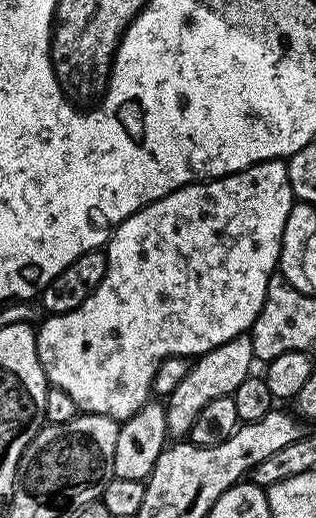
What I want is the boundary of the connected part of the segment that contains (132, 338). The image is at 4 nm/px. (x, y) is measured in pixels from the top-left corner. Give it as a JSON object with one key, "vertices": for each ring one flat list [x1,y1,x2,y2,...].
{"vertices":[[269,159,243,171,223,175,221,179,189,183,186,187,173,191,172,194,148,204,132,217,128,217,120,226,114,228,110,242,104,248,108,269,104,273,104,281,96,285,96,293,92,293,92,297,88,297,88,301,84,301,80,309,72,309,72,313,43,318,42,328,40,326,37,328,38,356,46,374,47,384,64,389,64,393,68,393,68,397,76,401,79,412,123,421,133,417,151,398,152,377,156,377,156,369,168,357,177,355,197,357,216,349,216,345,224,345,224,341,247,334,266,300,268,281,271,275,275,274,278,254,282,248,284,221,288,221,288,213,295,201,294,190,290,184,289,166,281,159]]}

